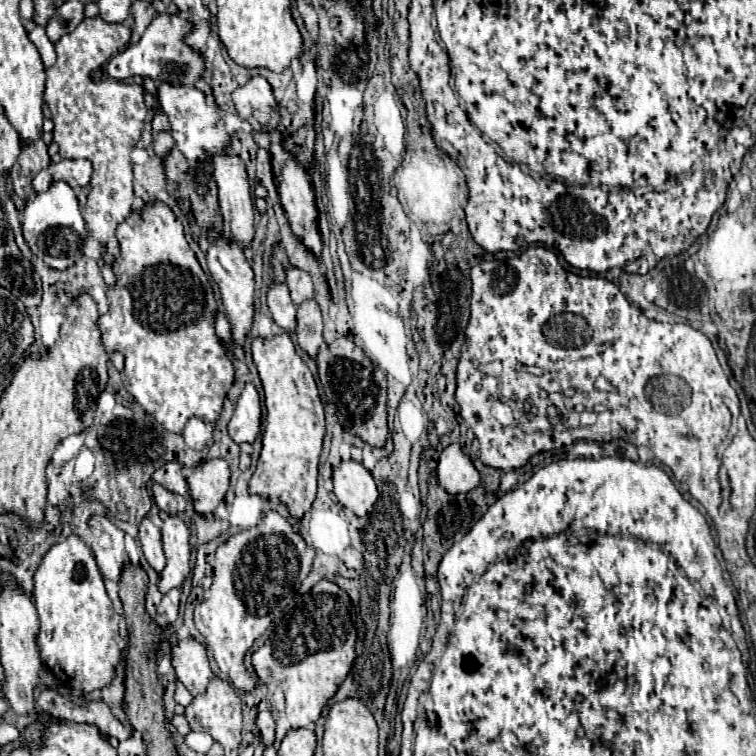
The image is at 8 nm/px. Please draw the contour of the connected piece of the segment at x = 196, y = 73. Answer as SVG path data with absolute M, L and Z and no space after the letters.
M157 14L135 46L129 46L125 52L119 52L117 56L113 56L109 60L107 74L117 80L125 80L125 78L137 74L137 76L147 76L153 80L155 78L165 80L171 84L179 82L179 84L193 86L193 80L201 78L201 74L203 74L205 62L203 62L203 56L193 52L183 42L183 36L189 30L191 30L191 24L185 18L181 18L177 14Z

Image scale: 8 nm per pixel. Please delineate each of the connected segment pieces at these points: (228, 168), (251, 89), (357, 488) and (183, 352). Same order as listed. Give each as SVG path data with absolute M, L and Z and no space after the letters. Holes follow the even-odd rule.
M235 152L219 154L219 158L215 158L213 178L219 188L219 204L221 204L221 214L223 214L223 234L229 238L235 238L241 246L247 246L253 240L253 202L251 202L251 190L249 190L249 182L247 182L245 162Z
M253 76L245 86L239 86L233 94L233 104L237 108L237 114L245 118L257 132L269 132L279 124L277 116L277 104L273 100L273 92L269 82L263 76ZM253 110L265 112L269 116L269 124L259 124L253 118Z
M343 460L333 470L333 492L339 504L357 516L365 516L371 512L373 504L379 498L373 476L363 464L355 460Z
M155 202L155 206L141 206L141 208L135 208L131 212L131 216L119 226L117 230L117 238L119 238L119 258L113 262L113 272L115 272L115 286L109 286L107 288L107 304L109 304L109 312L107 314L101 314L99 320L97 320L97 326L99 326L99 332L101 332L101 342L105 346L105 350L115 350L115 352L121 352L125 356L125 366L121 370L121 380L125 384L125 390L145 408L147 414L151 414L165 430L169 432L181 432L187 418L191 416L197 416L201 420L205 420L207 424L213 424L219 414L221 414L221 408L223 408L223 400L227 396L227 390L233 386L233 364L231 360L227 358L225 354L225 348L221 346L217 334L215 334L215 314L217 314L217 304L215 304L215 296L213 296L213 288L211 288L211 282L207 278L207 274L203 272L203 268L199 266L193 250L189 248L187 240L185 240L185 234L183 234L183 226L181 226L181 220L171 212L167 210L167 206L163 206L163 202Z

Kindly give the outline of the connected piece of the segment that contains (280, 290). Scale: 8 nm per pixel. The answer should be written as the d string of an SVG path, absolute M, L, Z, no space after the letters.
M273 282L269 292L267 292L267 306L271 310L273 320L285 330L285 332L293 332L295 330L295 314L297 314L297 306L293 304L293 300L289 298L289 290L287 284L277 284Z

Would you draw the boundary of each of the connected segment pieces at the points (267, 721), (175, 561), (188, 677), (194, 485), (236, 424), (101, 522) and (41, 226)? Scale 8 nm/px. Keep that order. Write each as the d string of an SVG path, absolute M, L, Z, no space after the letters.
M269 710L259 712L255 718L255 724L257 724L257 732L259 732L261 740L269 746L271 742L267 742L267 740L271 740L271 734L275 734L275 720L273 720L271 712Z
M169 516L163 520L163 550L167 564L159 574L157 588L161 594L167 594L171 588L179 588L183 580L189 576L189 528L179 516Z
M179 638L175 646L171 646L169 660L175 668L177 678L185 684L185 688L197 696L205 692L209 678L213 678L213 672L209 668L209 660L205 654L205 646L195 638Z
M207 458L187 476L189 494L199 514L215 512L229 488L229 466L223 458Z
M247 384L239 400L235 402L235 412L231 416L227 432L235 444L243 444L243 442L253 444L259 434L259 426L261 426L259 394L253 384Z
M105 514L91 516L89 530L93 532L91 550L101 574L117 582L123 564L129 560L123 546L123 532Z
M53 182L47 192L35 196L35 200L27 202L23 208L23 238L29 244L31 252L41 258L47 266L55 270L69 268L75 258L81 256L81 246L85 240L85 220L79 212L77 196L67 182Z

